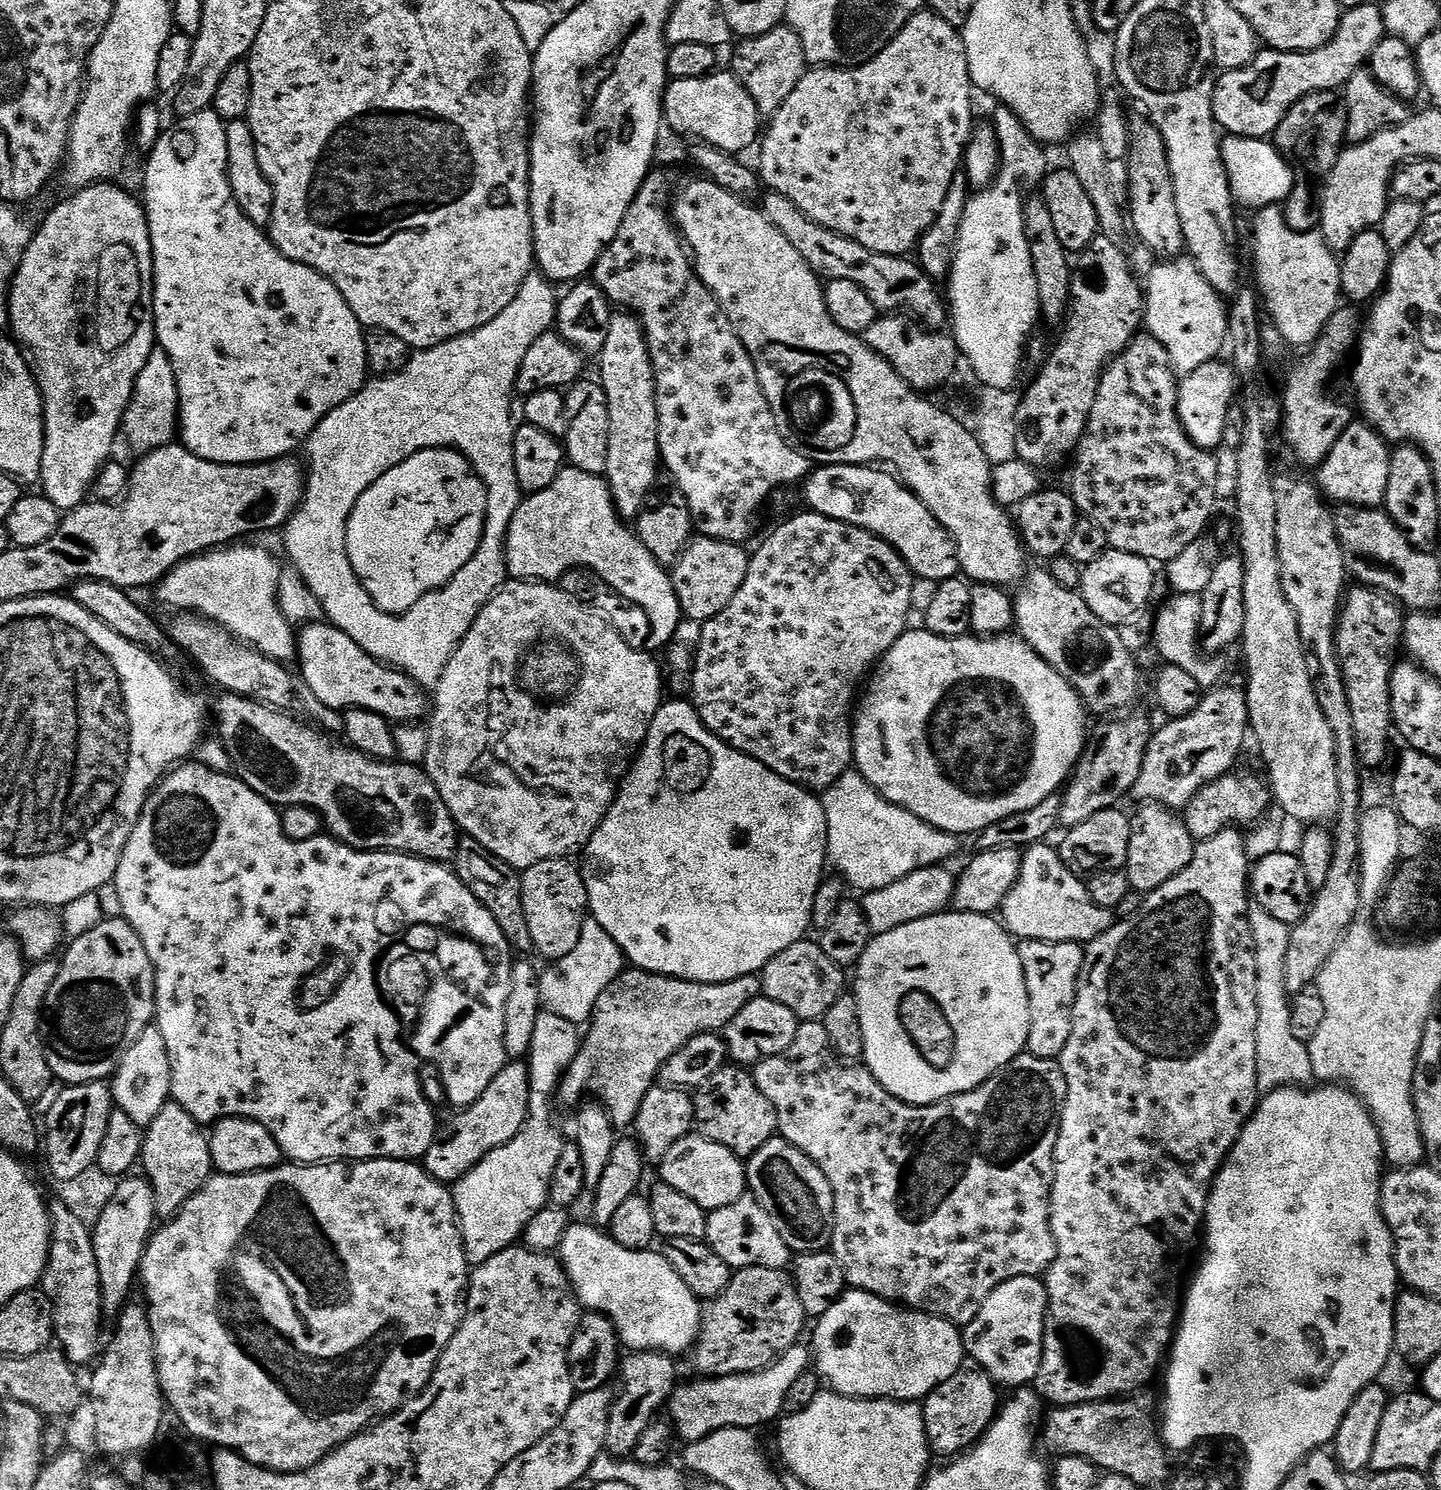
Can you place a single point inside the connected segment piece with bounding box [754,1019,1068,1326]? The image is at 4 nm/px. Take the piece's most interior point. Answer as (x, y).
(935, 1205)

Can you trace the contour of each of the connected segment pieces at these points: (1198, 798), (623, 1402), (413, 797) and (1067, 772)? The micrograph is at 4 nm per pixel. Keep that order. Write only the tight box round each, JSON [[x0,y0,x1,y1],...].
[[1182,775,1274,842],[604,1351,678,1458],[214,695,458,862],[852,630,1086,838]]

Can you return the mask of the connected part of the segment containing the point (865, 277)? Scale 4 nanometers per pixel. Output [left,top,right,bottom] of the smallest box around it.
[762,192,946,330]

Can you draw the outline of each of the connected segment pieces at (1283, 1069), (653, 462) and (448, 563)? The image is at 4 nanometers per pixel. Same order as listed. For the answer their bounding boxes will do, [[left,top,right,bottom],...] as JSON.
[[1248,903,1313,1093],[598,315,662,522],[344,448,488,616]]

